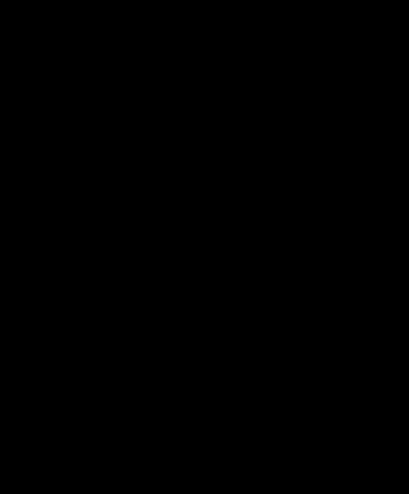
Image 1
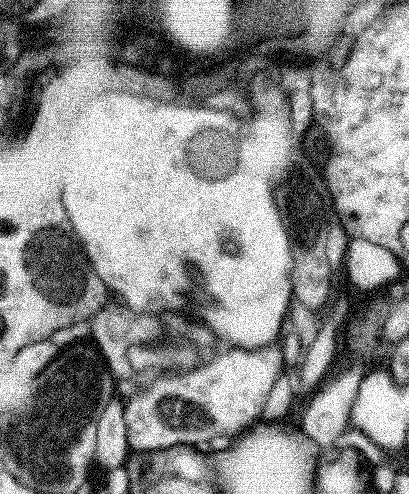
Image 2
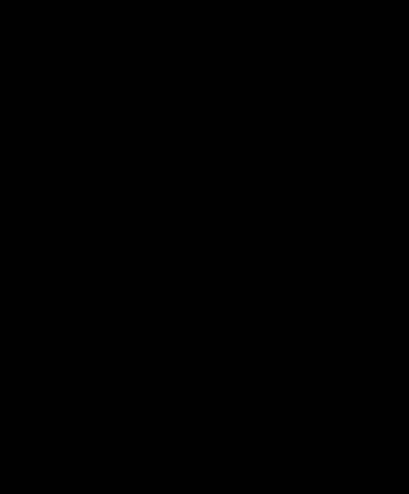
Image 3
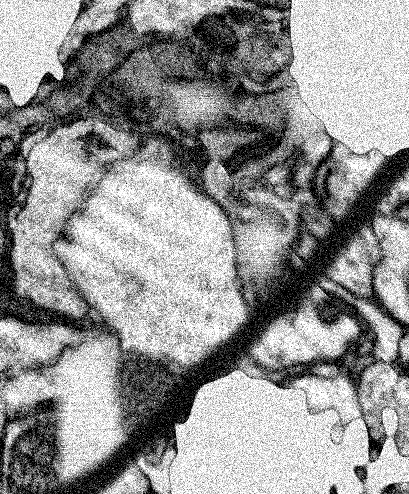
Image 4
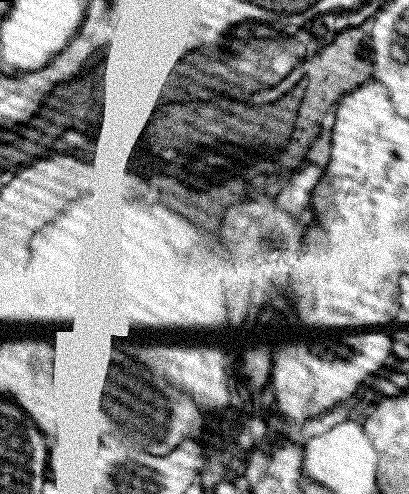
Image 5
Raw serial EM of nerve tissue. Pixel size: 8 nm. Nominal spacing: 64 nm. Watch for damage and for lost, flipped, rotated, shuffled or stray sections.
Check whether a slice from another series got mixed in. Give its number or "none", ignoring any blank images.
none

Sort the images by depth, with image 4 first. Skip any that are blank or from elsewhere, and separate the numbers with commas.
4, 5, 2

